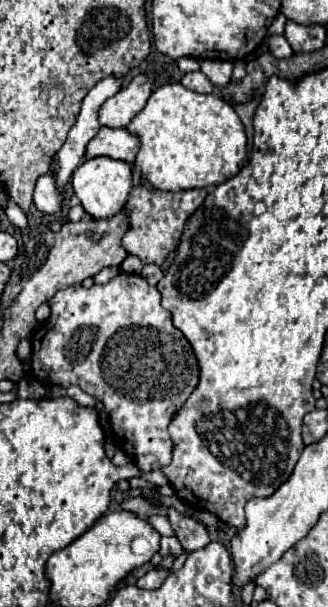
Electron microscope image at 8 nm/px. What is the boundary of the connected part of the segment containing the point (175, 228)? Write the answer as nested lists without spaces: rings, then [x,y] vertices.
[[[147,182],[137,184],[123,206],[123,212],[127,216],[127,230],[121,238],[121,246],[129,254],[137,256],[143,264],[163,264],[165,258],[171,252],[175,252],[187,220],[203,204],[205,196],[207,192],[203,188],[193,188],[183,192],[163,192],[151,188]]]

